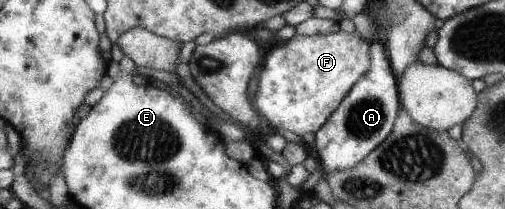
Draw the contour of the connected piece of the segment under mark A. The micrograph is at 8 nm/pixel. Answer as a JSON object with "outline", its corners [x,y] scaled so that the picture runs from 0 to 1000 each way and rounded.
{"outline":[[[737,196],[731,220],[731,335],[699,407],[695,440],[675,483],[671,517],[648,593],[626,632],[626,713],[642,833],[659,818],[683,818],[713,785],[739,713],[766,670],[784,584],[790,526],[786,388],[770,297],[764,215],[754,196]]]}

